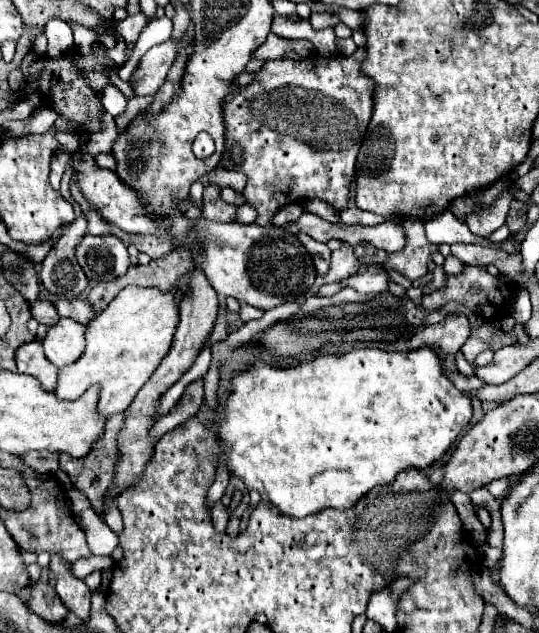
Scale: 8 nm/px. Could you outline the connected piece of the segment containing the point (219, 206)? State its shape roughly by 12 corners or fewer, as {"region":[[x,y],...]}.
{"region":[[221,188],[203,192],[203,218],[235,222],[237,206],[223,202]]}

